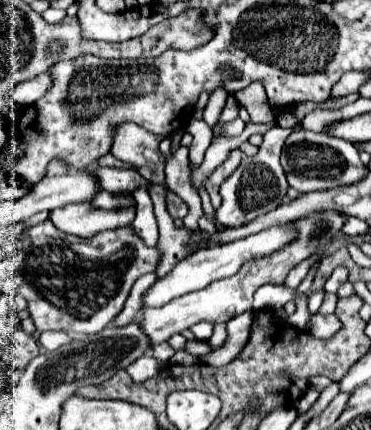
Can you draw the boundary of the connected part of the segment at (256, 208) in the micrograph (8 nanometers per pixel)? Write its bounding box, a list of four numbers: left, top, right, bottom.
[214,127,294,227]

